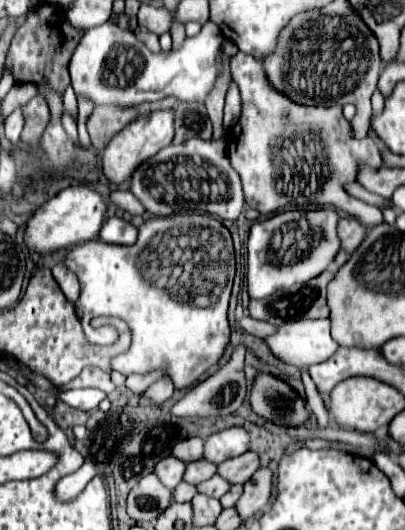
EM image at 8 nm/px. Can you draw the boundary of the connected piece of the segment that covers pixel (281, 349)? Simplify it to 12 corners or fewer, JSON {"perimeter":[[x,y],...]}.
{"perimeter":[[330,318],[288,322],[266,342],[298,368],[338,350]]}

